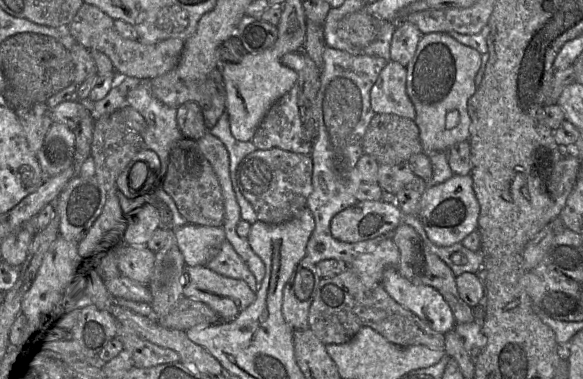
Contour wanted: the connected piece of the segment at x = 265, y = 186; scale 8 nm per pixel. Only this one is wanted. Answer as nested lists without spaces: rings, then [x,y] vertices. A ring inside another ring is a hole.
[[[279,148],[260,150],[248,154],[236,171],[237,186],[252,205],[259,221],[278,225],[294,219],[307,206],[313,191],[313,161],[310,155]]]

